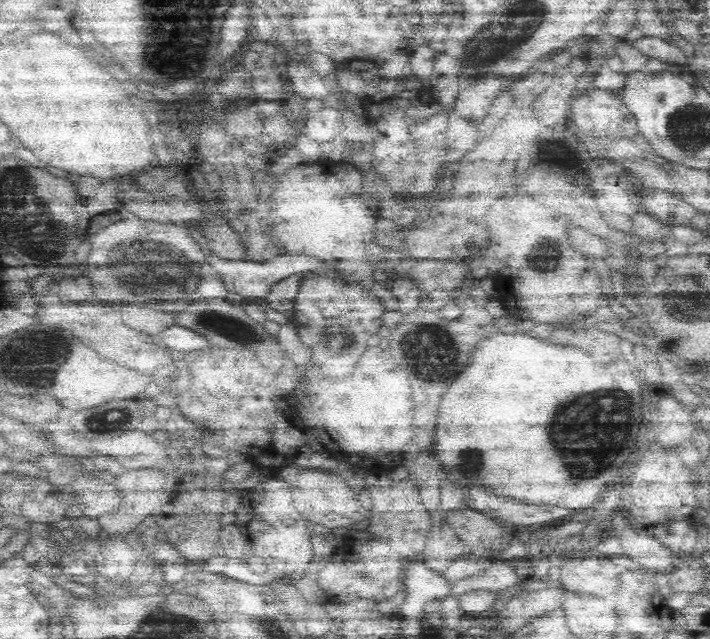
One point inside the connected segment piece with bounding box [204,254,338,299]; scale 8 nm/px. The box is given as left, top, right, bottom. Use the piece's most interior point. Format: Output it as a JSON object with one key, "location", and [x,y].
{"location":[252,279]}

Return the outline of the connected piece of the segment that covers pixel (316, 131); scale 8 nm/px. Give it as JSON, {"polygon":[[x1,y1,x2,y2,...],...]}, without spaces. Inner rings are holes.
{"polygon":[[324,105,313,118,308,120,308,136,318,144,332,142,342,134,342,128,344,128,342,111,332,105]]}

